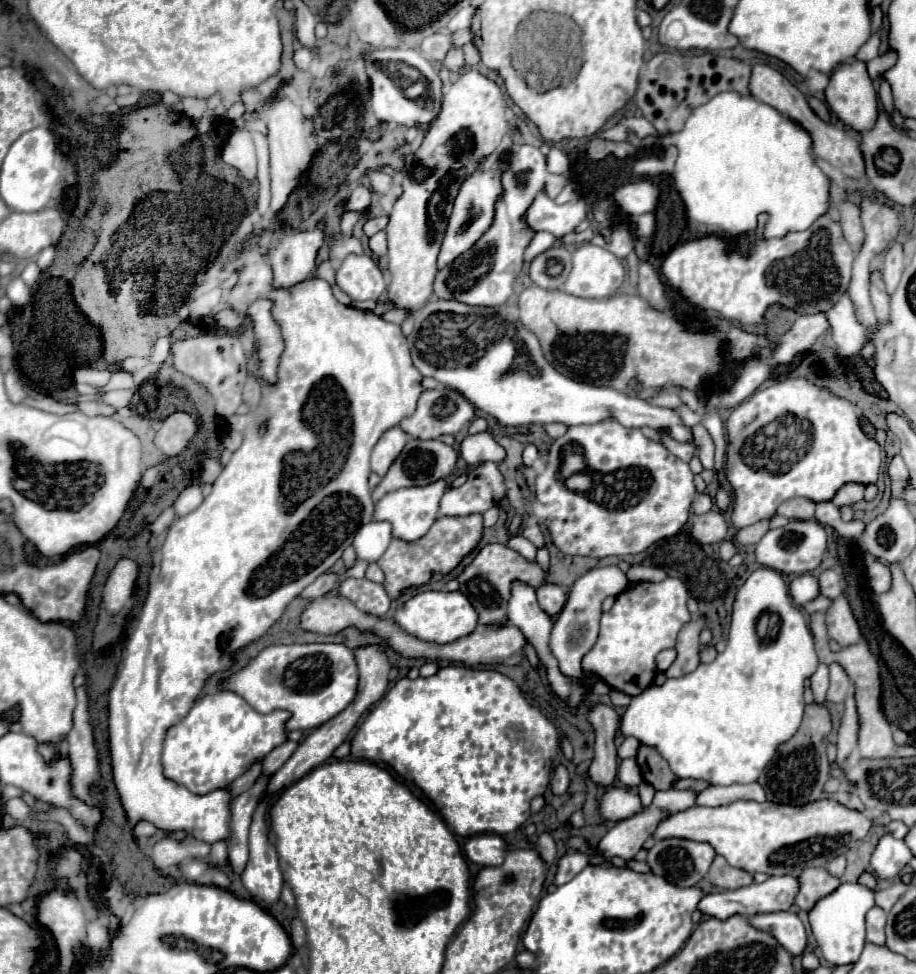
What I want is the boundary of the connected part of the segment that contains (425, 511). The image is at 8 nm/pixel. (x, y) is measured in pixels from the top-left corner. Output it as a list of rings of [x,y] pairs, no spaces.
[[[437,480],[435,484],[427,486],[417,486],[417,488],[401,488],[395,492],[385,494],[377,504],[375,504],[375,520],[385,520],[393,526],[393,538],[399,540],[419,540],[421,536],[427,534],[427,528],[439,518],[439,500],[445,492],[447,484],[445,480]]]

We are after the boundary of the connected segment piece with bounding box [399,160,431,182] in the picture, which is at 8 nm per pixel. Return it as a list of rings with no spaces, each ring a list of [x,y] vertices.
[[[407,160],[405,168],[399,170],[399,172],[401,174],[411,174],[411,178],[415,182],[423,182],[423,180],[427,180],[431,176],[431,170],[429,168],[425,168],[421,162],[413,162],[413,160]]]

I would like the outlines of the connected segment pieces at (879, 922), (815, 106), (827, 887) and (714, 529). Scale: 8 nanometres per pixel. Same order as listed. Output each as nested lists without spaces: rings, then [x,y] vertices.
[[[873,906],[869,912],[867,912],[867,942],[873,942],[873,944],[883,944],[885,940],[885,920],[887,920],[887,914],[879,908],[879,906]]]
[[[809,98],[809,106],[811,106],[811,110],[813,110],[821,120],[825,120],[825,122],[831,120],[831,112],[829,112],[827,104],[821,102],[819,98]]]
[[[805,868],[799,876],[799,896],[795,898],[795,904],[809,912],[817,900],[825,898],[827,894],[831,894],[833,890],[839,888],[839,878],[833,878],[827,874],[825,868]]]
[[[711,510],[707,514],[701,514],[695,518],[691,536],[699,544],[715,544],[721,542],[727,536],[727,522],[719,510]]]

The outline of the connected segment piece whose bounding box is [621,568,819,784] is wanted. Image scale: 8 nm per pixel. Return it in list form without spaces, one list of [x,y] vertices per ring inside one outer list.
[[[759,568],[735,596],[727,648],[713,662],[699,664],[695,672],[681,678],[667,678],[663,686],[651,686],[639,696],[633,696],[621,718],[621,732],[655,748],[677,778],[709,780],[709,784],[757,782],[777,748],[797,732],[805,710],[805,680],[813,676],[817,666],[813,634],[803,612],[795,608],[787,584],[779,572]]]

